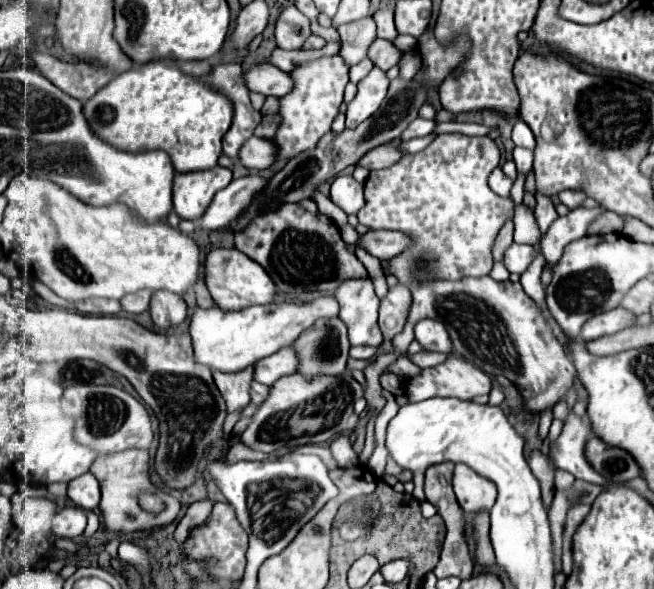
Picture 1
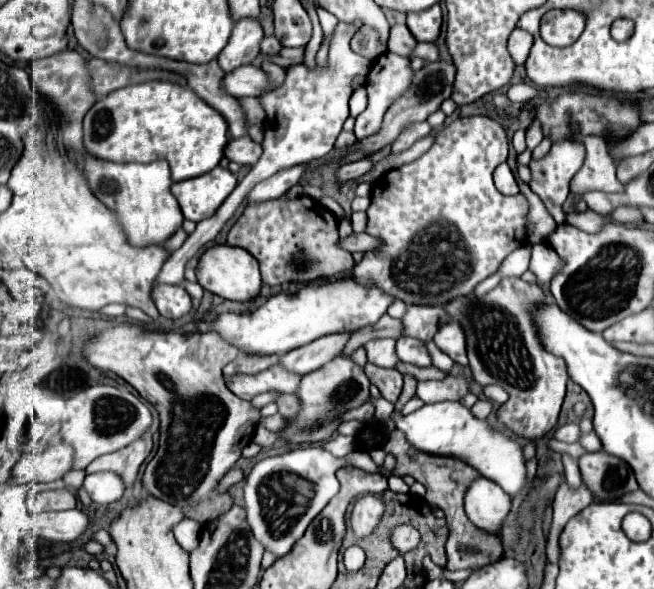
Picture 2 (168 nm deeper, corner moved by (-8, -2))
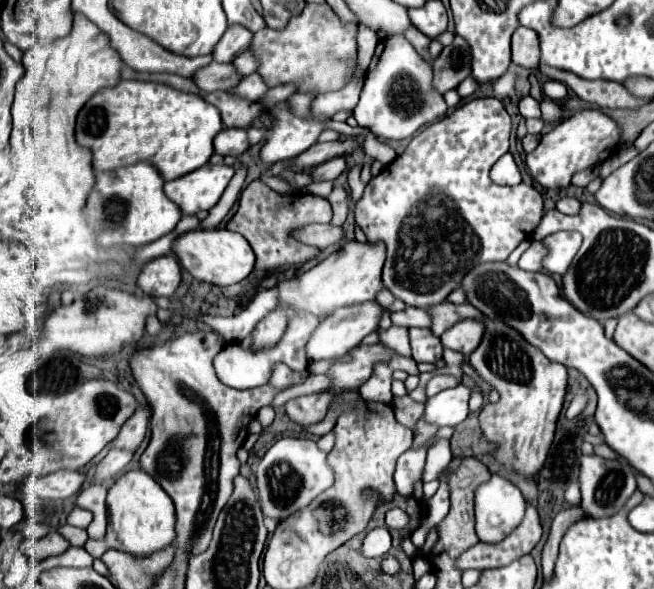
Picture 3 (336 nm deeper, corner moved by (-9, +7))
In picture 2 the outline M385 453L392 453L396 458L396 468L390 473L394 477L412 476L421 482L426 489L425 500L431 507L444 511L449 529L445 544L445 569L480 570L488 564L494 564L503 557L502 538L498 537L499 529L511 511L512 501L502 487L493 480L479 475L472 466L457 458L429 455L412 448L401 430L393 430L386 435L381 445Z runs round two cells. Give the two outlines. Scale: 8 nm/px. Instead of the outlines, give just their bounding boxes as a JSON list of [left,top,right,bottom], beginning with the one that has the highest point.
[[381,430,504,570],[463,475,512,535]]

